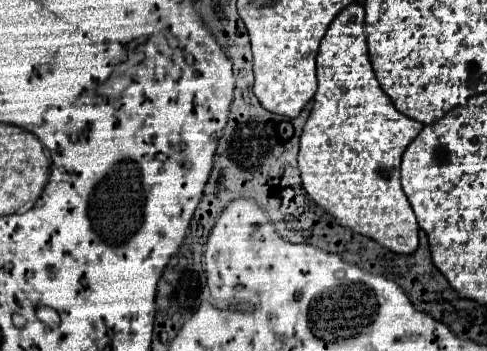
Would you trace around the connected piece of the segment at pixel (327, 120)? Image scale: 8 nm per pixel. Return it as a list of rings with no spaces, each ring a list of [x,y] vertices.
[[[352,3],[348,5],[346,9],[342,9],[338,13],[338,17],[330,23],[326,35],[322,37],[320,41],[320,51],[318,51],[318,91],[314,95],[314,105],[312,105],[312,113],[304,125],[304,131],[302,131],[302,139],[300,139],[300,153],[298,153],[298,169],[300,169],[300,177],[302,177],[302,185],[306,189],[306,193],[328,213],[332,215],[340,225],[352,229],[354,233],[360,233],[360,235],[366,235],[370,239],[374,239],[376,243],[380,243],[382,247],[390,249],[392,253],[402,253],[402,255],[410,255],[416,251],[418,247],[418,223],[416,223],[416,215],[402,191],[402,185],[400,185],[400,159],[402,159],[402,153],[406,151],[408,143],[412,139],[416,139],[416,135],[422,131],[422,123],[420,121],[414,121],[410,117],[406,117],[404,113],[396,111],[396,107],[392,105],[390,97],[384,95],[384,91],[380,89],[376,77],[374,77],[374,71],[370,67],[370,57],[368,57],[368,49],[366,43],[366,37],[364,37],[364,7],[358,5],[358,3]]]

